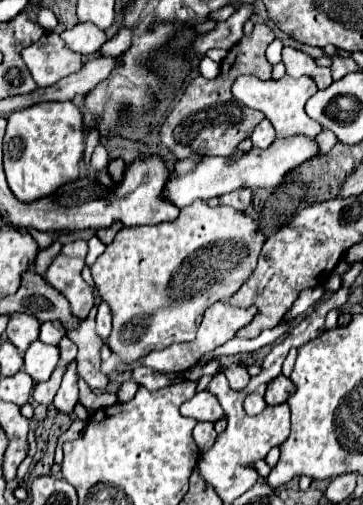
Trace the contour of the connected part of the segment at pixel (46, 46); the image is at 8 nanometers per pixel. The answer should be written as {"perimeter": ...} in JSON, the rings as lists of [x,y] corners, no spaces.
{"perimeter":[[[45,32],[43,38],[27,46],[21,56],[39,88],[53,86],[59,78],[83,66],[81,54],[69,50],[57,32]]]}

